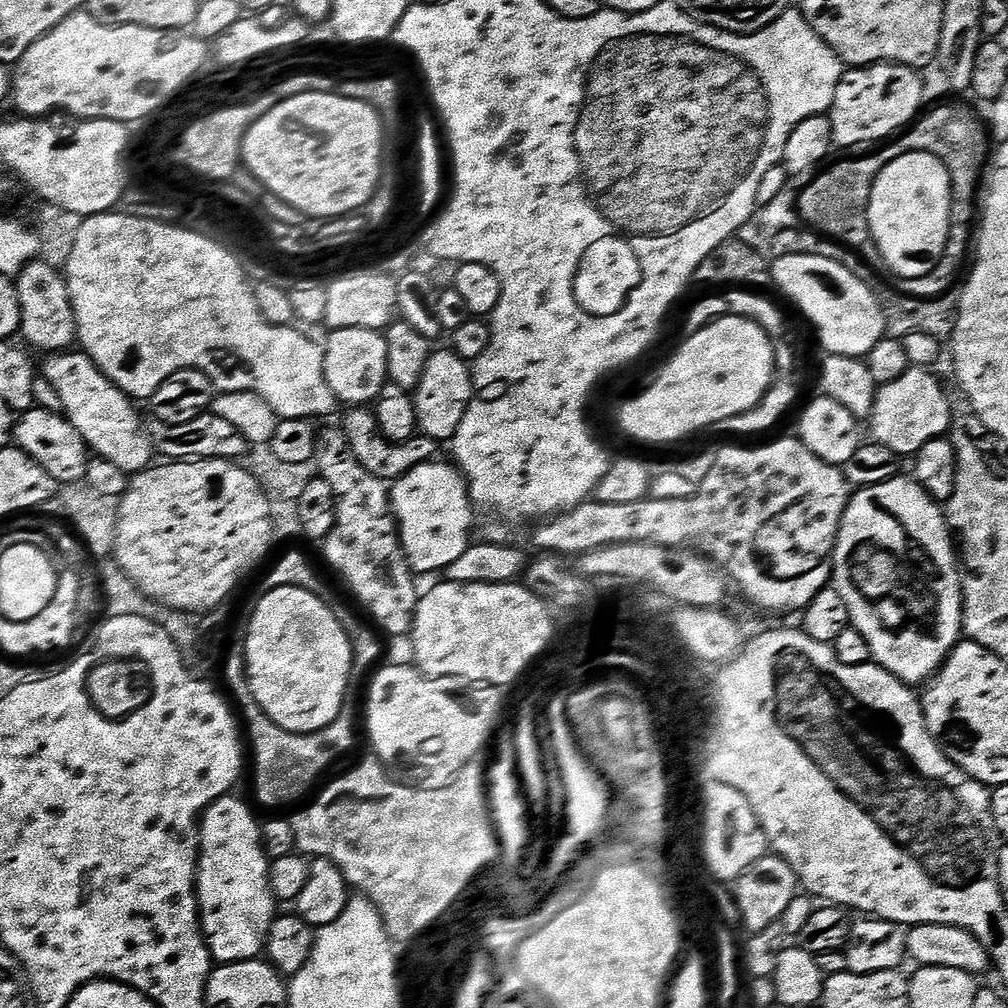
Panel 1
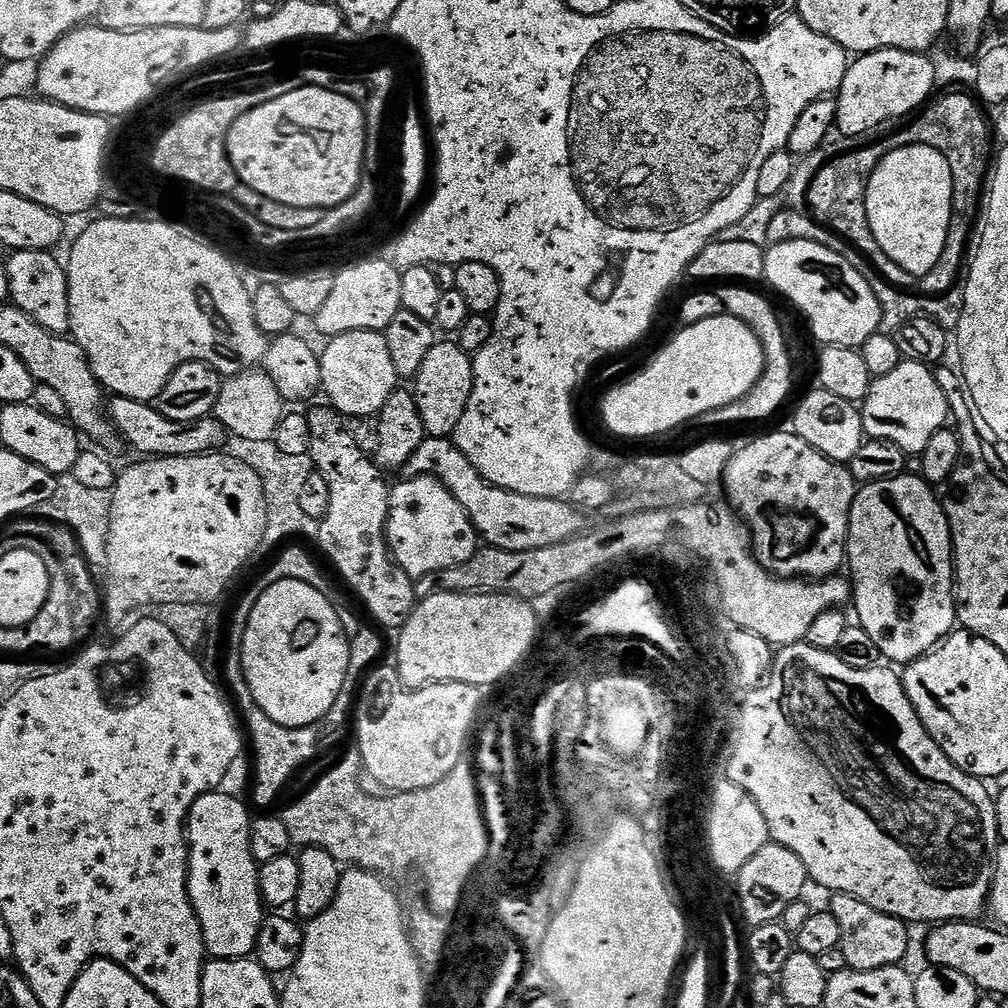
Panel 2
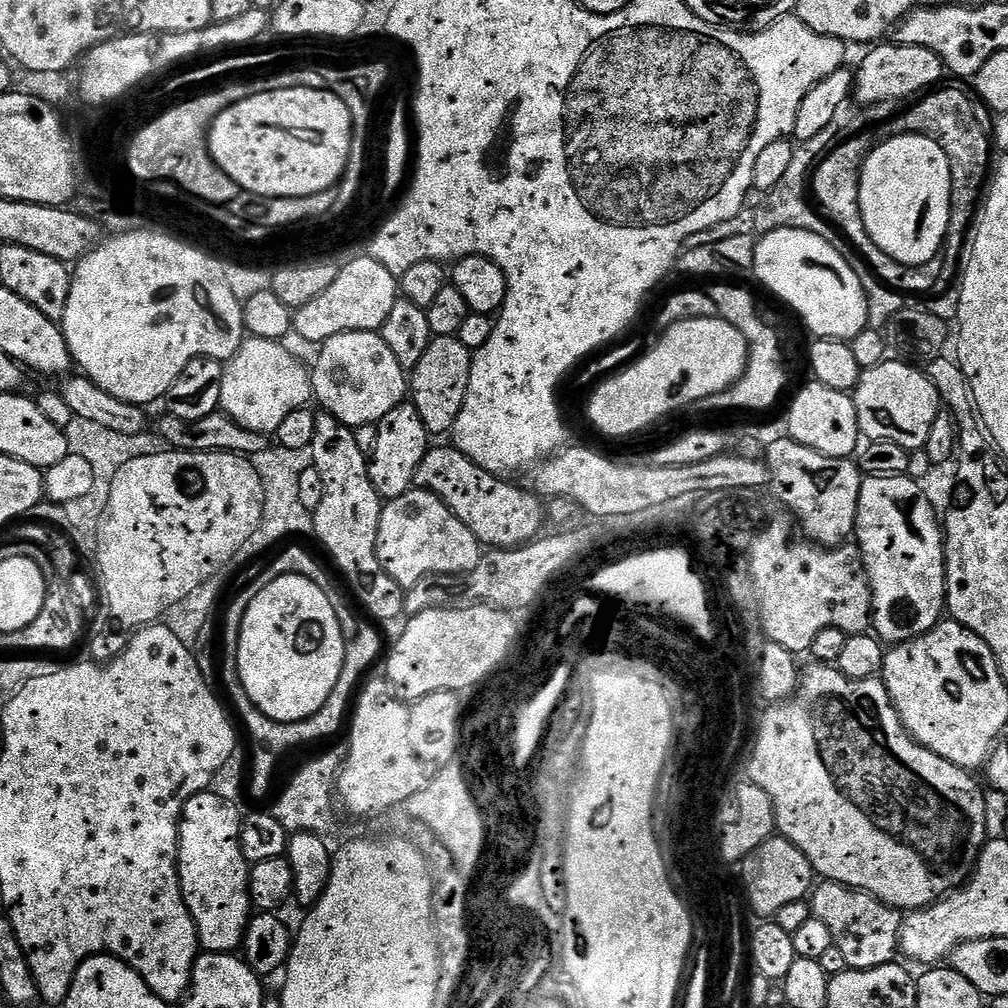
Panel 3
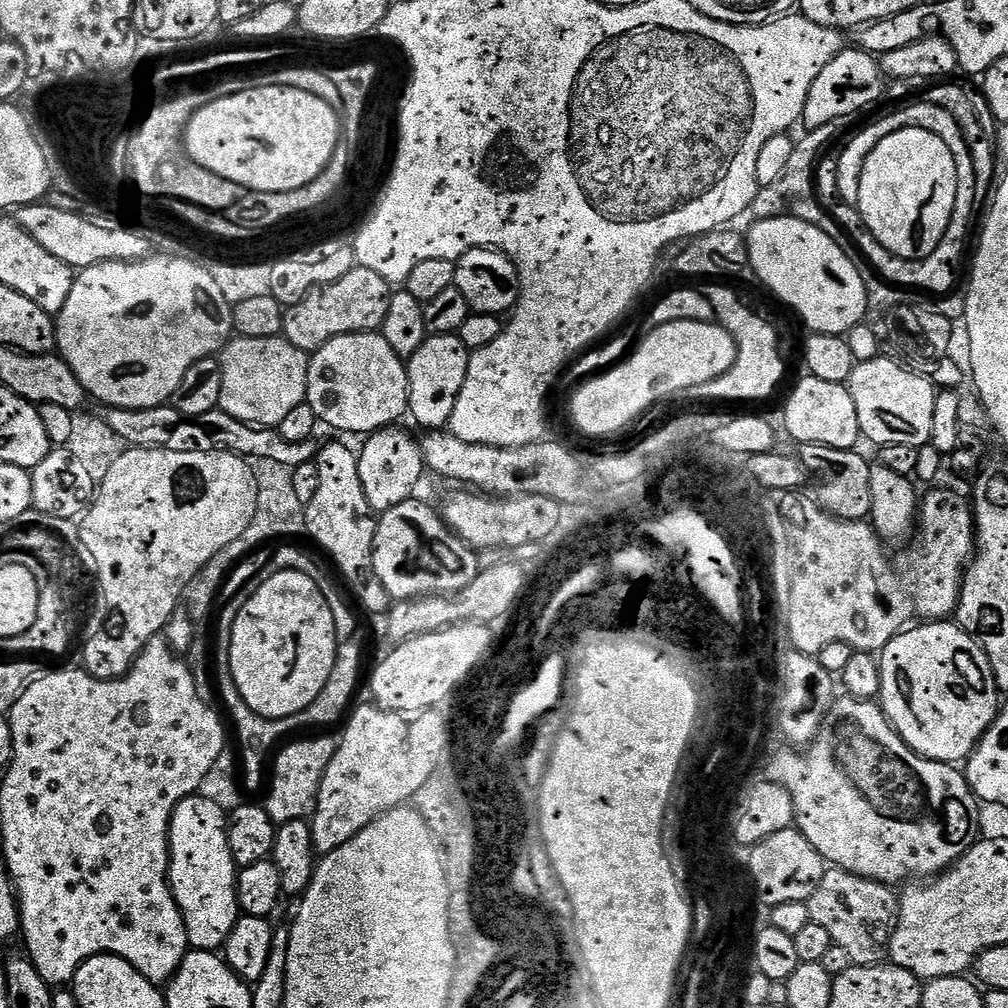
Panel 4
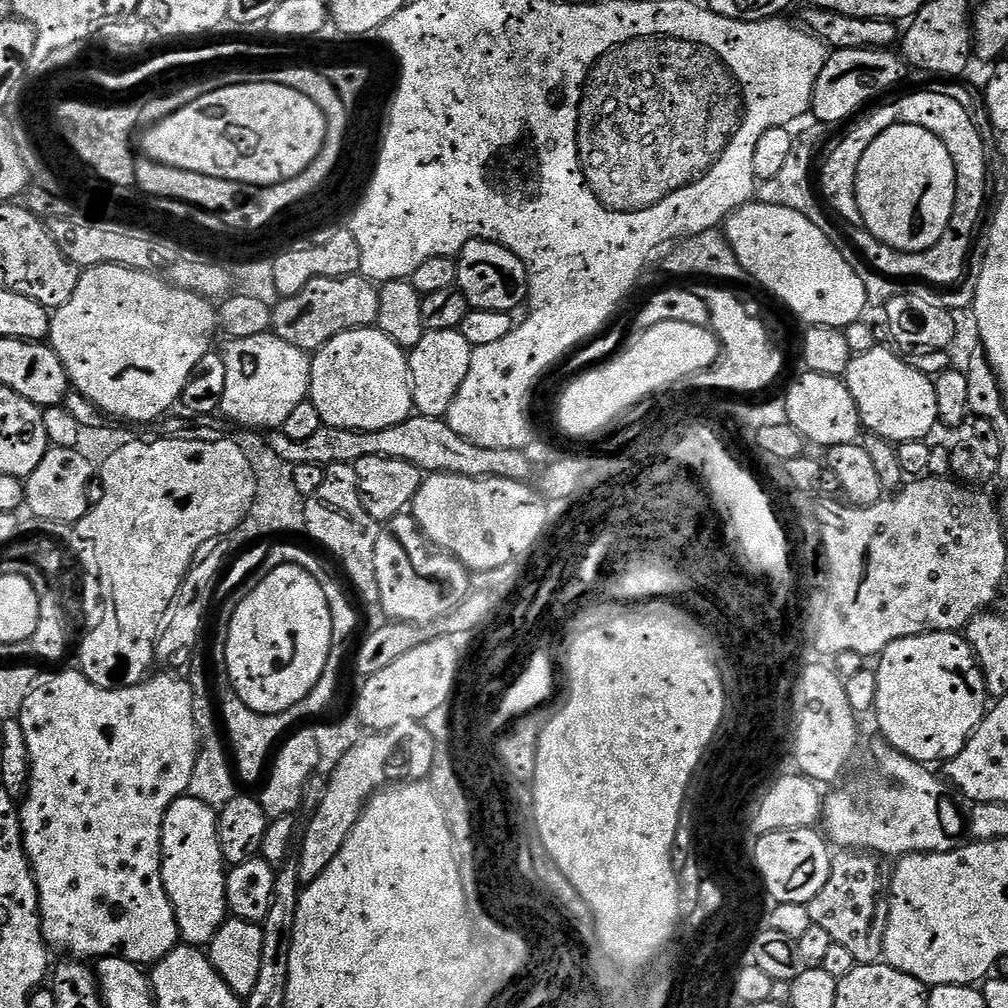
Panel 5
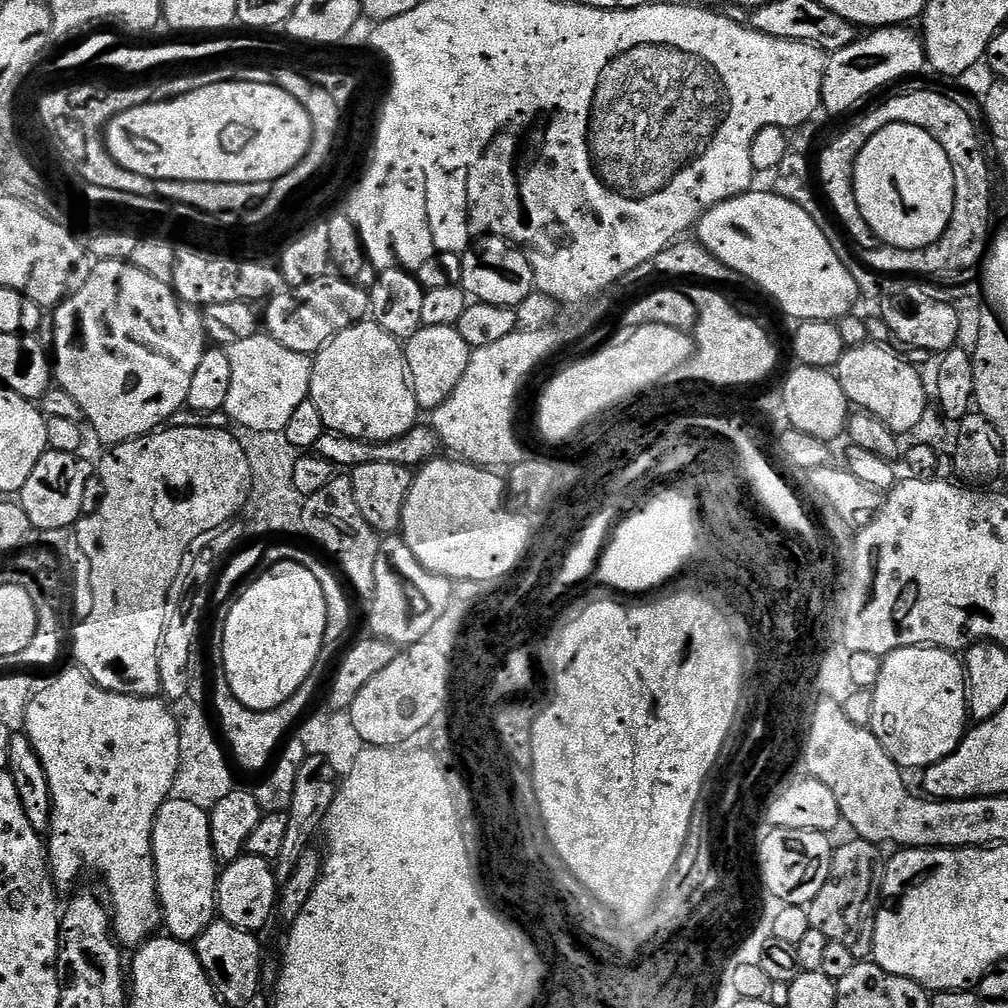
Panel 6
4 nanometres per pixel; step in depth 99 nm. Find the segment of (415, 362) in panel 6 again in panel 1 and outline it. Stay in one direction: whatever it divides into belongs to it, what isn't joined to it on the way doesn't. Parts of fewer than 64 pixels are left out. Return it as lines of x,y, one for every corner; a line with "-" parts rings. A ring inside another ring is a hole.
451,350
433,351
426,362
426,370
420,379
420,385
414,389
417,429
434,441
451,441
462,422
462,414
466,414
470,406
473,395
472,374
465,360
458,358

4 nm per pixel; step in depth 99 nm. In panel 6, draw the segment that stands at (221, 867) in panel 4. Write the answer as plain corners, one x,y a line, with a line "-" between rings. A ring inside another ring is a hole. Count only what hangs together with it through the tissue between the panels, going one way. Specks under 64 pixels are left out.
169,798
156,815
152,857
156,863
156,889
160,895
162,924
167,935
173,940
195,942
218,916
218,861
212,849
208,812
193,803

